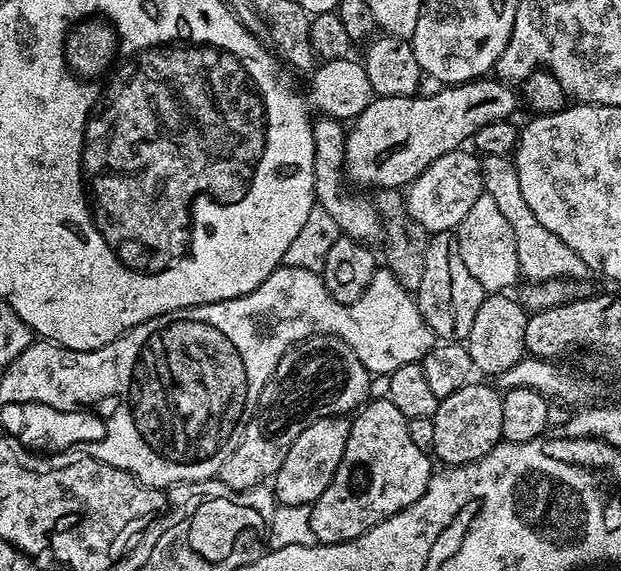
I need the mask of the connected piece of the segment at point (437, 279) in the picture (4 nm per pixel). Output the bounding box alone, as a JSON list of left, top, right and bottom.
[415,231,486,341]

